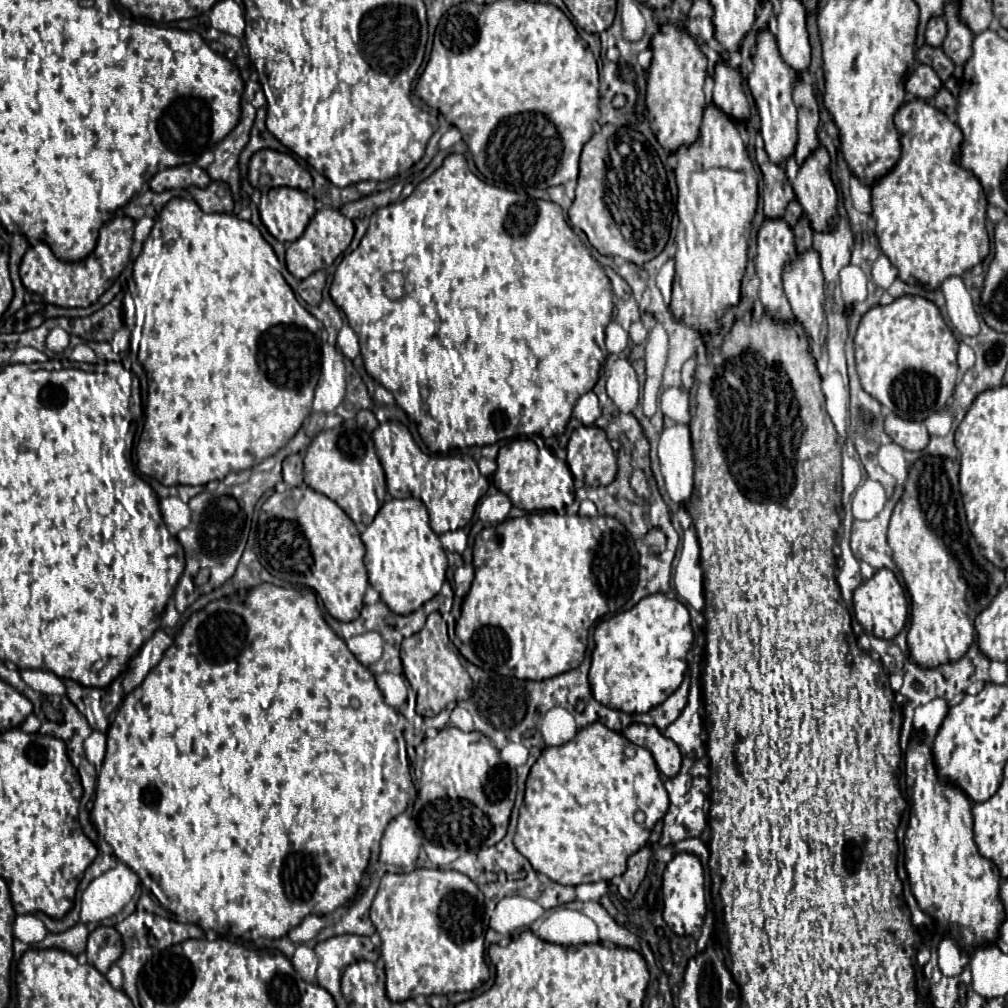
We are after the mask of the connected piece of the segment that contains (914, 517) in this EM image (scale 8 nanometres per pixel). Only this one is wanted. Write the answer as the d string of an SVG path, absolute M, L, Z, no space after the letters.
M922 456L908 468L904 494L890 518L888 546L912 600L908 630L912 662L932 668L962 658L974 642L974 618L1002 588L1004 572L980 554L968 530L958 490L958 458Z

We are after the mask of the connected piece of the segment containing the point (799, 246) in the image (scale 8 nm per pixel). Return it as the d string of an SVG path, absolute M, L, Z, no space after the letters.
M804 216L794 226L794 236L796 236L796 250L798 250L798 254L802 254L802 252L812 248L812 230L810 230L810 224L808 224L808 220Z

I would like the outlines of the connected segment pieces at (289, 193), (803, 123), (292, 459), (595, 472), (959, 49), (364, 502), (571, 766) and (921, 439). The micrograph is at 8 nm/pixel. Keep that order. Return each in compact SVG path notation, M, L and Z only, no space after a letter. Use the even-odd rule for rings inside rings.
M272 188L268 192L268 204L260 208L260 218L278 242L290 244L302 236L314 212L314 196L304 190Z
M800 78L794 84L794 104L798 110L798 144L794 158L798 166L802 166L802 160L810 156L810 148L818 144L818 104L812 92L812 86L808 82L800 82Z
M290 454L282 464L282 474L288 486L300 486L302 484L302 454Z
M580 426L578 430L572 432L570 440L568 440L568 446L566 446L566 452L568 452L568 468L570 472L576 476L580 476L588 486L606 486L610 484L614 478L616 478L616 472L618 472L618 466L616 466L616 454L606 438L606 432L598 426Z
M948 4L946 14L948 14L948 36L942 42L942 48L954 64L962 66L970 58L970 44L974 34L960 22L958 4Z
M354 420L332 430L324 430L312 440L304 456L304 482L334 500L356 524L366 526L381 508L378 498L386 494L385 474L372 437L362 432Z
M594 722L582 728L570 742L562 746L546 746L542 750L542 756L534 762L526 780L526 796L514 836L516 850L530 860L536 872L546 874L558 884L570 886L612 880L614 876L622 876L626 872L628 856L650 840L654 824L666 814L670 804L668 792L650 752L646 752L646 748L636 748L636 756L626 758L624 748L628 744L630 742L622 734ZM636 810L646 814L644 824L634 822Z
M888 414L884 418L884 430L904 450L924 450L928 440L930 440L924 422L902 420L894 414Z

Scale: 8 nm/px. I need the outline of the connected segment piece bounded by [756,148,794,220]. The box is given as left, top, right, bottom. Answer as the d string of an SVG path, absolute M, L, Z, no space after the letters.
M764 148L756 150L756 162L762 170L762 178L764 178L764 214L766 218L782 218L786 212L786 204L790 204L790 200L794 200L794 192L792 186L788 184L784 170L776 164L772 164L764 152Z

